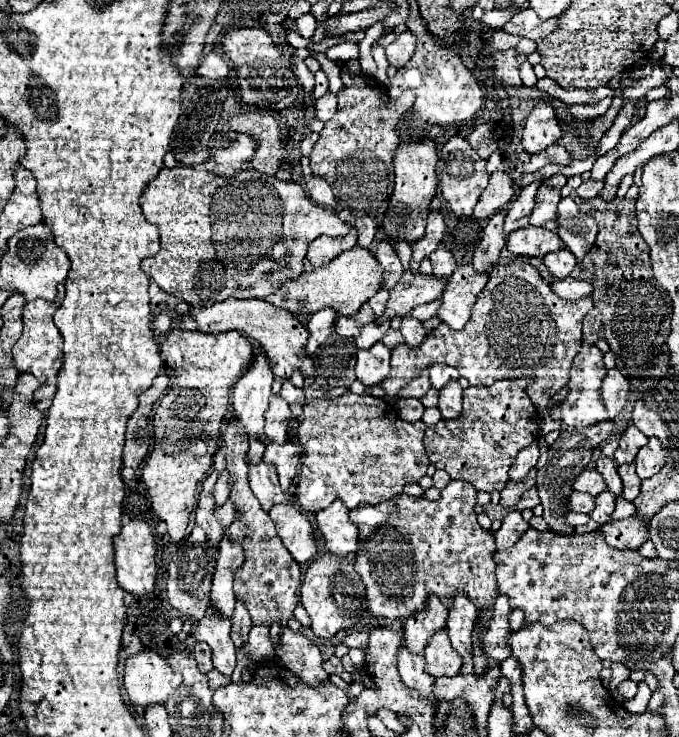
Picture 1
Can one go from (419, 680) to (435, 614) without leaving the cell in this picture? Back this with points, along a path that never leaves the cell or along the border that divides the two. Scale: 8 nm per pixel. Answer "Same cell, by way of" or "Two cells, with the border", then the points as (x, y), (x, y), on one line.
Two cells, with the border (404, 640), (406, 642), (406, 647), (408, 648), (408, 651), (411, 651), (413, 654), (420, 654), (421, 652), (424, 652)

